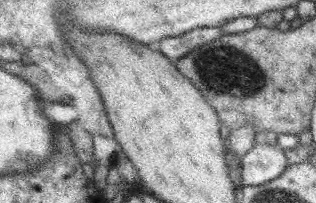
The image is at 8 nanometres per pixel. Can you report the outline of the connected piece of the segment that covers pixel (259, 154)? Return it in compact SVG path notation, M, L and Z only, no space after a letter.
M255 145L252 149L249 149L247 153L242 157L237 159L241 168L241 185L257 186L262 185L268 181L276 179L288 166L288 161L284 156L284 150L278 145Z

